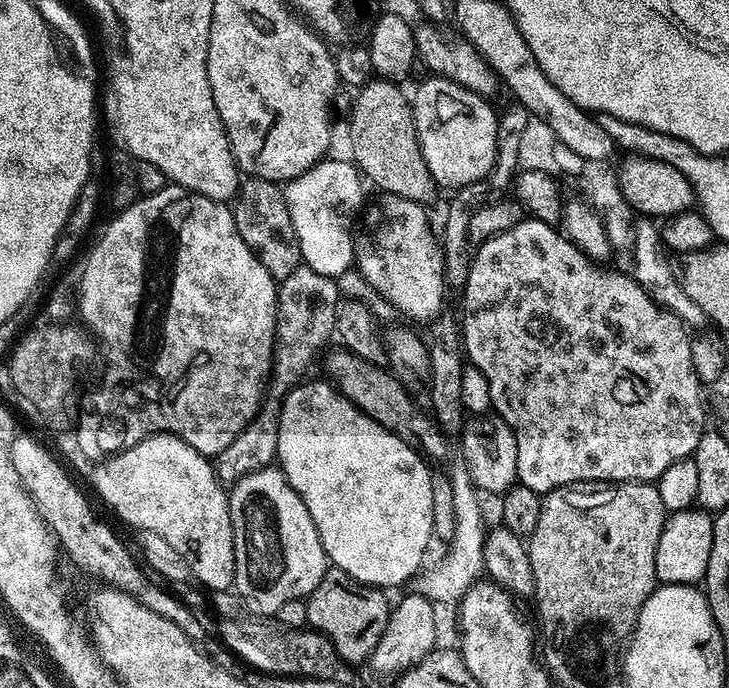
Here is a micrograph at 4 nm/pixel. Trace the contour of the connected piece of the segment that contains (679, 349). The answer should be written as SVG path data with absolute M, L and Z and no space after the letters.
M525 218L520 224L514 226L513 229L489 237L484 244L479 245L479 247L475 249L472 257L472 265L470 266L469 278L466 279L466 284L462 289L462 295L464 295L464 320L462 319L463 351L466 353L471 367L482 370L482 374L490 386L490 398L492 399L492 408L494 409L495 415L503 418L510 426L510 430L514 430L514 438L518 442L517 481L526 486L530 486L530 490L541 494L553 492L555 488L561 488L567 484L580 484L581 482L585 482L584 480L596 480L592 482L655 482L659 480L660 475L664 473L666 466L670 466L679 460L689 459L689 457L695 453L700 437L703 436L706 431L706 425L704 425L704 400L700 397L702 381L700 381L698 374L694 370L694 358L690 358L692 340L690 339L689 329L674 313L669 312L667 308L663 308L657 304L656 301L652 299L651 293L640 285L637 280L633 279L631 275L626 274L626 276L623 276L620 272L611 272L610 269L604 267L608 266L601 266L597 261L591 260L585 252L574 247L571 240L564 235L563 231L557 230L551 224L547 224L545 220Z

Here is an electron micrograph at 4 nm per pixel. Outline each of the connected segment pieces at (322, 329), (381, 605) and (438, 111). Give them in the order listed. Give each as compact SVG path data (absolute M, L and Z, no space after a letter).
M301 264L289 278L279 283L276 304L276 345L272 348L271 375L280 380L300 376L312 364L312 359L335 333L336 316L341 300L333 277L320 275Z
M329 567L328 571L324 573L322 582L318 582L318 586L314 586L314 590L306 598L308 624L329 639L333 643L334 650L348 664L360 666L363 660L365 663L371 657L374 646L378 646L378 638L382 638L382 634L386 630L390 600L388 604L388 600L384 596L387 596L385 589L375 588L373 584L358 582L358 578L350 578L350 574L346 574L341 568Z
M433 75L432 80L424 80L416 88L416 96L411 97L410 103L412 106L412 117L414 118L414 126L416 127L416 133L418 134L418 142L420 143L420 149L422 150L422 158L426 158L426 166L430 166L430 174L434 178L434 182L441 189L450 188L450 190L457 190L459 188L464 188L467 184L477 184L481 183L481 179L484 175L486 177L493 171L496 164L496 129L498 114L495 113L491 106L488 105L489 101L485 97L480 96L476 92L470 91L469 88L463 88L461 84L456 84L453 80L445 80L443 76Z

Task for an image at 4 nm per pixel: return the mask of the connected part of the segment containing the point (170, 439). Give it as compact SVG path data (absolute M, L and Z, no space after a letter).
M157 432L155 436L147 436L145 440L140 440L134 446L109 455L107 458L101 459L95 465L96 473L93 474L92 480L96 483L96 492L129 524L134 530L154 531L165 539L166 542L174 548L174 550L184 556L185 562L189 566L189 570L193 577L201 580L208 587L208 590L231 589L236 579L236 563L234 562L234 538L232 537L232 523L230 522L230 510L228 509L228 492L225 485L216 479L216 472L212 468L212 460L202 455L198 450L194 450L194 446L190 446L182 438L171 436L168 432Z

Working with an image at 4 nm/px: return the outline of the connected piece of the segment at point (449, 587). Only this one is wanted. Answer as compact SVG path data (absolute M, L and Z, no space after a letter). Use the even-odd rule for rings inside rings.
M455 455L452 466L448 468L452 484L452 501L454 503L454 518L456 529L454 536L448 543L449 549L462 550L462 563L452 552L446 553L438 562L430 568L425 567L408 580L406 590L409 595L424 597L433 604L459 603L465 591L471 588L483 573L484 567L484 534L486 523L482 520L481 497L470 478L469 468L466 466L465 458ZM428 568L428 569L427 569Z

